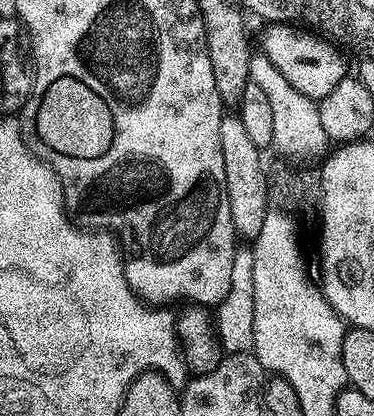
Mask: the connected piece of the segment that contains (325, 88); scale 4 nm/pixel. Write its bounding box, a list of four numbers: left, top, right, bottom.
[263,23,347,99]

